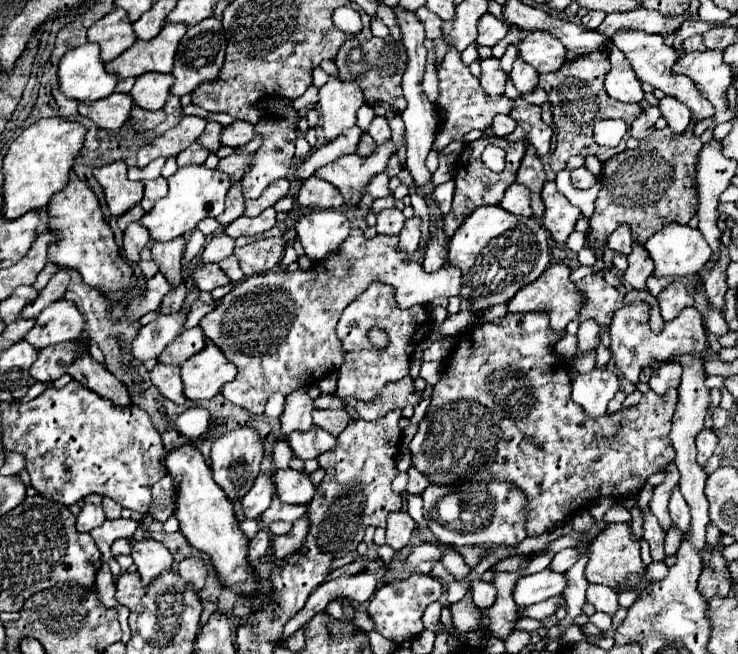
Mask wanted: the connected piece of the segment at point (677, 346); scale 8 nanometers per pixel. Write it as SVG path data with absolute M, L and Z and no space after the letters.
M633 303L619 309L609 325L611 331L611 353L615 359L615 367L621 371L621 375L637 383L639 373L649 367L653 361L671 361L675 355L701 355L707 349L707 331L703 325L703 315L695 307L687 307L675 317L671 323L665 323L665 329L655 335L649 329L649 305L647 303Z

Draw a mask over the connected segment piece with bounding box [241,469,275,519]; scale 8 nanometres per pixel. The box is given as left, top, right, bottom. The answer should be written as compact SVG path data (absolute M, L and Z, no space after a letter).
M271 469L265 475L257 477L255 485L251 487L251 491L241 499L243 513L245 513L247 519L259 519L261 513L269 507L271 497L275 495L275 485L271 481L271 475L273 473L275 473L275 469Z

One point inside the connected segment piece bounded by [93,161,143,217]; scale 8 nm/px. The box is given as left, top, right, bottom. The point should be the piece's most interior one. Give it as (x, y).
(121, 194)

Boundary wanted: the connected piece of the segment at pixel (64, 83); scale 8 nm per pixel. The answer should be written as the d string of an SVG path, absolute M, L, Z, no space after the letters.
M85 43L67 51L59 63L57 77L61 93L75 101L99 101L109 97L119 81L105 71L97 43Z

